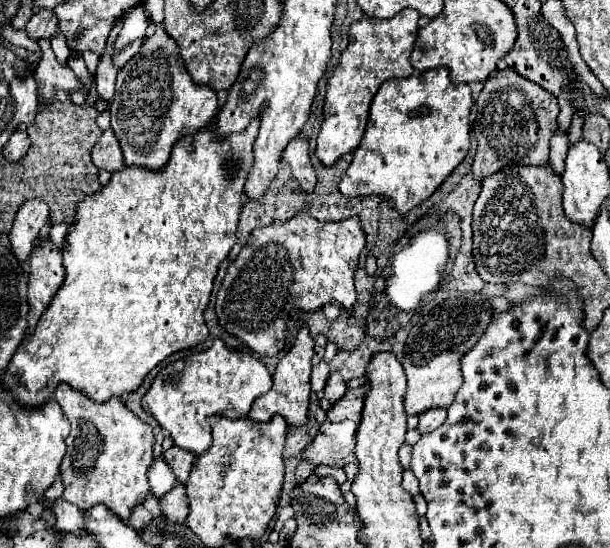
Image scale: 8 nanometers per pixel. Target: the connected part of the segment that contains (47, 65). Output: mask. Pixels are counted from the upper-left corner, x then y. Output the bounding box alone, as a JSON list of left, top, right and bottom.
[34,38,80,100]

